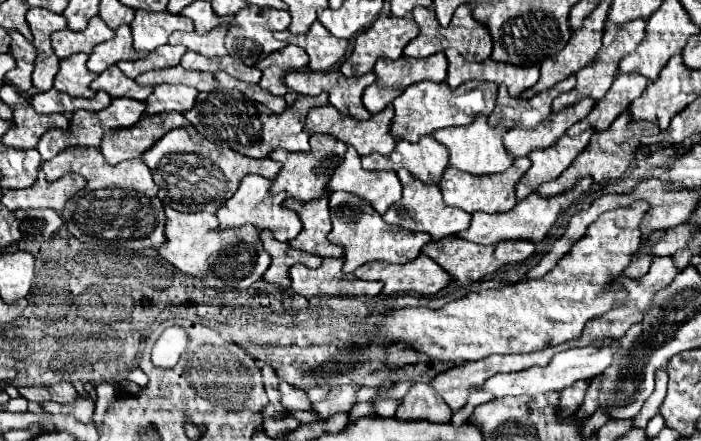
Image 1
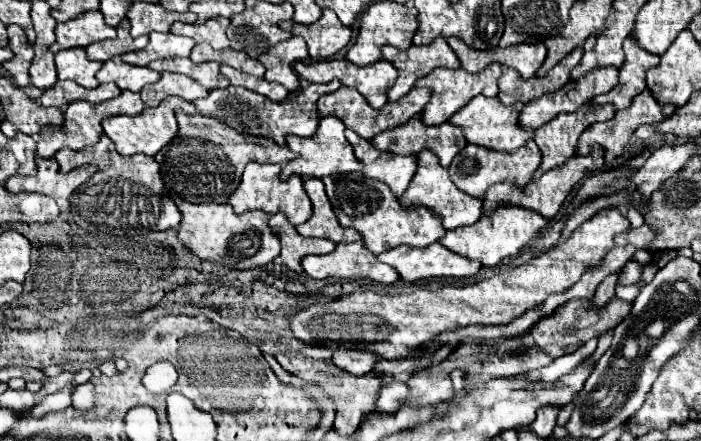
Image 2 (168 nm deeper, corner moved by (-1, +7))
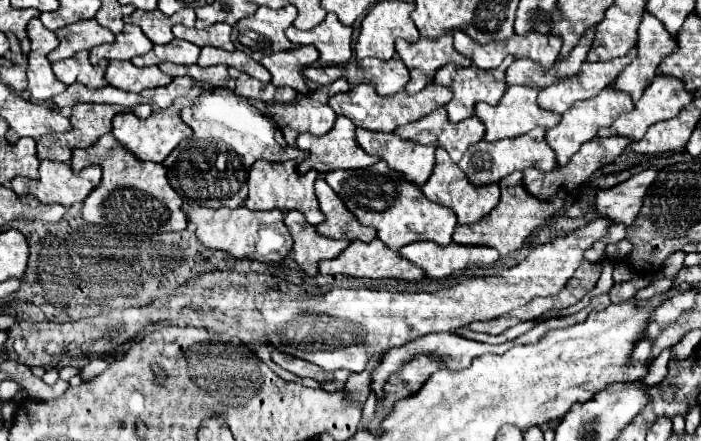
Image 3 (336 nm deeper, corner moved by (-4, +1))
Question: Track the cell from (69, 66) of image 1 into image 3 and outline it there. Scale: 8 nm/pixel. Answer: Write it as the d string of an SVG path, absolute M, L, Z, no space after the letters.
M79 51L75 57L53 63L53 73L61 83L65 85L81 83L89 89L99 89L107 85L103 77L105 69L107 69L107 61L101 61L99 65L89 63L89 51Z

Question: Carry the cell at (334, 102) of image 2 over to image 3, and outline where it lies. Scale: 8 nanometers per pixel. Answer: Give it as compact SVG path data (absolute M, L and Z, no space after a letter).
M357 85L347 93L337 93L329 99L329 107L337 113L337 115L349 115L349 119L355 123L355 127L363 127L363 129L371 129L377 133L391 133L401 125L413 123L421 117L425 117L427 113L447 105L447 101L451 99L451 91L449 89L441 89L439 85L427 85L427 89L415 93L415 95L407 95L405 91L397 93L395 97L379 97L375 93L373 85Z

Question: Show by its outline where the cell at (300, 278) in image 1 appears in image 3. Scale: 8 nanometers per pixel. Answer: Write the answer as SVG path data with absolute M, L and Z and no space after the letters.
M373 239L371 243L363 241L353 241L339 257L331 261L321 261L319 263L319 273L321 275L351 275L351 277L365 277L365 279L399 279L399 281L419 281L423 279L423 271L411 261L403 261L399 253L391 253L379 239Z

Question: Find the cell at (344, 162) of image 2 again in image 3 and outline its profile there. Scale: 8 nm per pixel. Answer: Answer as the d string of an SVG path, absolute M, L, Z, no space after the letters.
M337 117L329 133L311 137L309 133L297 137L297 147L309 151L311 169L319 173L335 169L363 169L379 161L359 149L355 141L355 125L347 117Z

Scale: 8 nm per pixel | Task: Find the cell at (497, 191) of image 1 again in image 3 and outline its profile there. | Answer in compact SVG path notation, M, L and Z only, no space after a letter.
M533 129L531 133L525 133L523 137L515 141L497 141L497 143L487 143L479 141L459 161L459 169L467 175L471 185L475 187L485 187L491 183L499 183L503 177L511 175L513 171L525 171L525 169L537 169L541 173L549 173L555 169L555 153L553 149L545 143L545 131L543 129Z

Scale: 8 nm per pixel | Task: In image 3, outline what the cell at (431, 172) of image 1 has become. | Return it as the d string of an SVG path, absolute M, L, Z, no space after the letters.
M443 107L437 111L425 115L419 121L413 121L411 125L403 125L393 131L397 137L419 143L419 145L435 145L443 147L451 161L457 163L463 153L483 139L483 125L475 121L475 117L469 117L461 121L459 125L451 125L447 121L447 113L443 113Z

